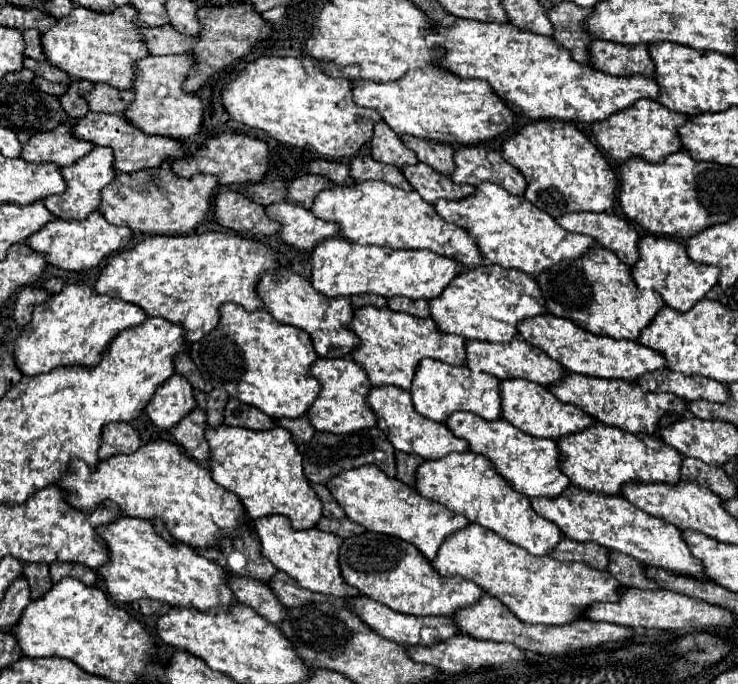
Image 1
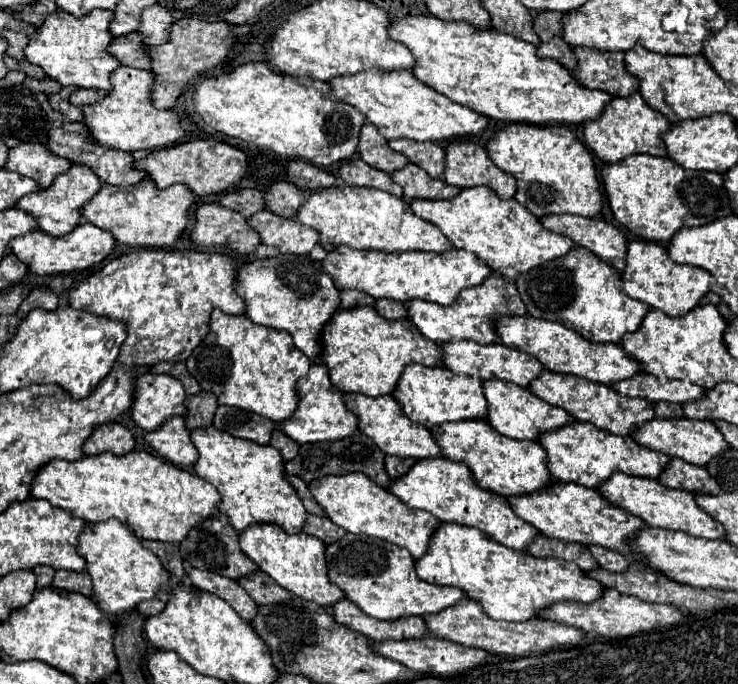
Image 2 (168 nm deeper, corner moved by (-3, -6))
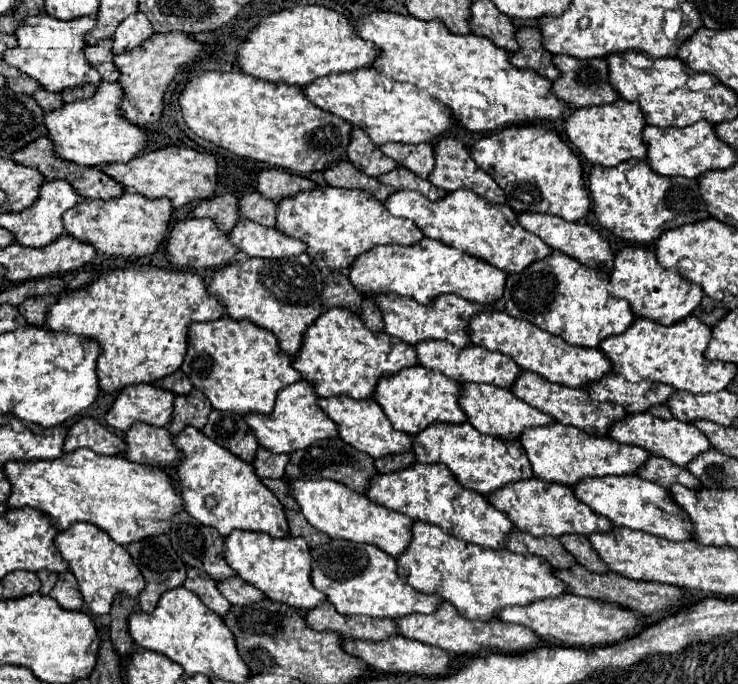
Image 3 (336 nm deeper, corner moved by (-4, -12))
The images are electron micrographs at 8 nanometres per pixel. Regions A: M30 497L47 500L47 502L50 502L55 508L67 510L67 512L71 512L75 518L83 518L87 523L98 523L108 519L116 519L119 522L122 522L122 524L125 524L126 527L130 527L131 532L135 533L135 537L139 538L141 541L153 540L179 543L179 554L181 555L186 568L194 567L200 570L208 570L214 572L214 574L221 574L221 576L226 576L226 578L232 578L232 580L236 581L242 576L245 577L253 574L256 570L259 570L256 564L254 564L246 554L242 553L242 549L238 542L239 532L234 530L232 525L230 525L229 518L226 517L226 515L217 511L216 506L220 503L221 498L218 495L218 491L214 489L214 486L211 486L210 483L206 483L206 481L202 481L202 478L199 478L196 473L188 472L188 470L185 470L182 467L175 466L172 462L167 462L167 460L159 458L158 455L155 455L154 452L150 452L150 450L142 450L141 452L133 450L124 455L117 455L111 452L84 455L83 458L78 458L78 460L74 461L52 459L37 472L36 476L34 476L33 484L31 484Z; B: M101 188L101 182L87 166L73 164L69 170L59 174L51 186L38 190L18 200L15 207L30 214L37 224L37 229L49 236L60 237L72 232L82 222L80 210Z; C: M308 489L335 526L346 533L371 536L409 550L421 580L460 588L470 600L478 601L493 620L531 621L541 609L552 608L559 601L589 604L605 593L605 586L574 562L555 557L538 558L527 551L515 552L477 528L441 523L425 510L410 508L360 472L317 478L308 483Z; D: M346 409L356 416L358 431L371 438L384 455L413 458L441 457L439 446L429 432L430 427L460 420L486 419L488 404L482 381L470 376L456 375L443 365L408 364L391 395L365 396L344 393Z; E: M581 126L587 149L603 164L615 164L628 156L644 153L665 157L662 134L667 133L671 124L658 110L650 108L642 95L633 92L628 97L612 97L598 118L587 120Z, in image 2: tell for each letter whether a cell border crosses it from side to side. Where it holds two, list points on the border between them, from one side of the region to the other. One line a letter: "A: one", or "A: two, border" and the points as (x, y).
A: two, border (217, 512), (212, 513), (195, 524), (179, 543)
B: one
C: two, border (441, 523), (429, 537), (425, 552), (415, 559)
D: two, border (391, 395), (406, 416), (428, 429)
E: one

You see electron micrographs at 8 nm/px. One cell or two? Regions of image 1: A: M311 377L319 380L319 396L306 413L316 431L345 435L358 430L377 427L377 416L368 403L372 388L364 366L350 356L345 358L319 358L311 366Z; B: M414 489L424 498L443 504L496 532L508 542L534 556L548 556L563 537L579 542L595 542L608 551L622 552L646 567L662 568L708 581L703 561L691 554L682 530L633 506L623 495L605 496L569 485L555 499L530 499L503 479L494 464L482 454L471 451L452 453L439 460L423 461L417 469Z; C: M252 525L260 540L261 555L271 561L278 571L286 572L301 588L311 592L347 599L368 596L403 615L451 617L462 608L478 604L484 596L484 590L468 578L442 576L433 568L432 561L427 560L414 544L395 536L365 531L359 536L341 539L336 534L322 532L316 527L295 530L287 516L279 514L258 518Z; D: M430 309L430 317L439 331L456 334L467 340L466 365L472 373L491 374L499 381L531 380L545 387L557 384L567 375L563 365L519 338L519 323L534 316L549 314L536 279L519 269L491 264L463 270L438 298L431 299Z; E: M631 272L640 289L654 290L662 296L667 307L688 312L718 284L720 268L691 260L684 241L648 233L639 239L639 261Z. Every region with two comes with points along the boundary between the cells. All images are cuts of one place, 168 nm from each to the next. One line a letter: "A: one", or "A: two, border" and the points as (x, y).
A: one
B: two, border (531, 499), (530, 506), (539, 514), (552, 521), (564, 536)
C: two, border (343, 539), (337, 556), (339, 570), (342, 577), (360, 594)
D: two, border (518, 338), (516, 337), (504, 342), (477, 339), (467, 341)
E: one

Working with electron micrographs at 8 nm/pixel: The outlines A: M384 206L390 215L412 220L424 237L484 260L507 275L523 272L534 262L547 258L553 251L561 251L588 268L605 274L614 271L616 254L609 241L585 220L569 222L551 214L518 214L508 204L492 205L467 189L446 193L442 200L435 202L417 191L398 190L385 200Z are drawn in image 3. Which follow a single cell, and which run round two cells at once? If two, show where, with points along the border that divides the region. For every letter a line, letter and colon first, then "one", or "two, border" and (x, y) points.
A: two, border (518, 214), (518, 223), (538, 235), (554, 250)

